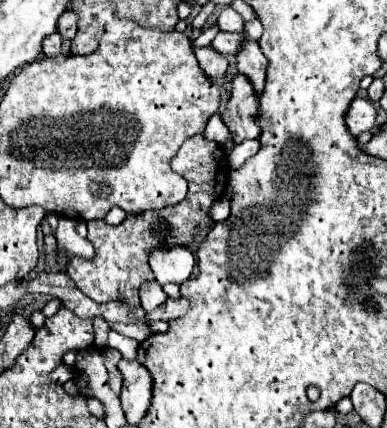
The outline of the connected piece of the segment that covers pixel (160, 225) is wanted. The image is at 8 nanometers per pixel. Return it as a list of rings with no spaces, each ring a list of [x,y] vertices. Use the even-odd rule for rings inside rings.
[[[194,135],[172,159],[172,169],[188,181],[188,195],[178,205],[128,215],[120,225],[108,225],[104,219],[87,222],[87,239],[94,245],[96,257],[92,261],[72,259],[68,265],[68,275],[72,277],[76,287],[80,287],[80,291],[84,291],[96,303],[124,299],[132,307],[140,305],[140,285],[146,281],[154,281],[154,273],[148,263],[150,253],[176,245],[192,245],[200,229],[214,225],[208,211],[214,201],[224,195],[228,185],[230,167],[226,161],[226,151],[218,143],[204,139],[204,135]]]

